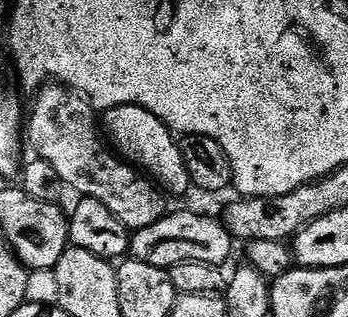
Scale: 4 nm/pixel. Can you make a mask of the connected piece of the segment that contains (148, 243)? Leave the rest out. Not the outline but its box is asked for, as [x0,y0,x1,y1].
[130,211,234,269]

